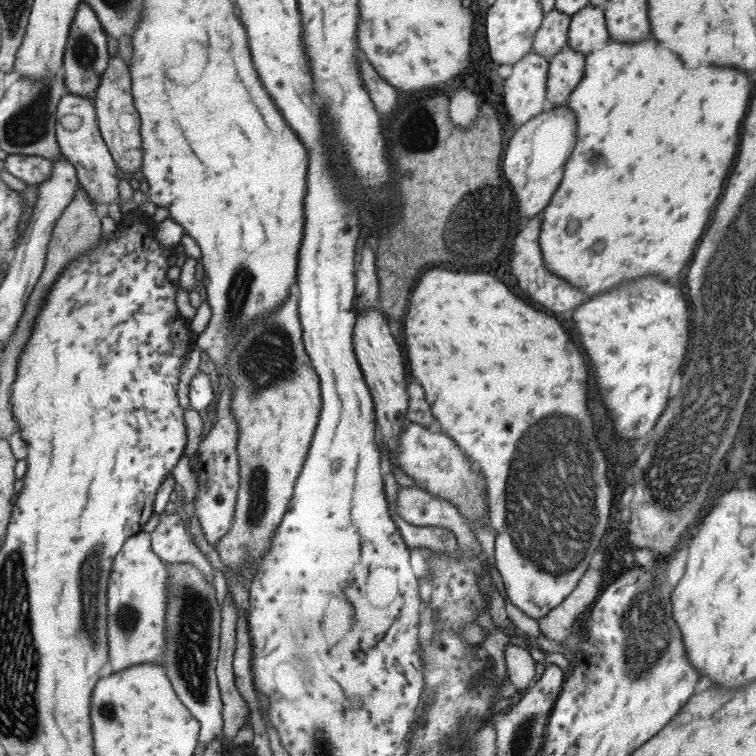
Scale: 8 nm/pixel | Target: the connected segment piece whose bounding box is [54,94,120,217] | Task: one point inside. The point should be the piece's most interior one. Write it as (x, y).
(77, 136)

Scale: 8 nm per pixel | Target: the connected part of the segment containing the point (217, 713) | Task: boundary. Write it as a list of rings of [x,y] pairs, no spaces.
[[[166,563],[167,608],[165,608],[165,645],[161,665],[175,696],[199,722],[197,746],[203,751],[209,742],[223,742],[223,719],[221,719],[221,695],[215,679],[220,634],[220,607],[215,589],[191,563]]]

